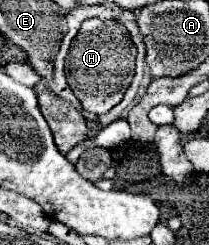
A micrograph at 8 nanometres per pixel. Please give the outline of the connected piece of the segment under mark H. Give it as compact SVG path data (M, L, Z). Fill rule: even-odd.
M87 18L81 24L81 30L73 40L67 56L65 74L69 88L81 100L87 112L99 116L109 112L113 106L117 106L123 100L123 94L129 88L135 74L135 56L137 48L131 42L125 24L103 18Z

